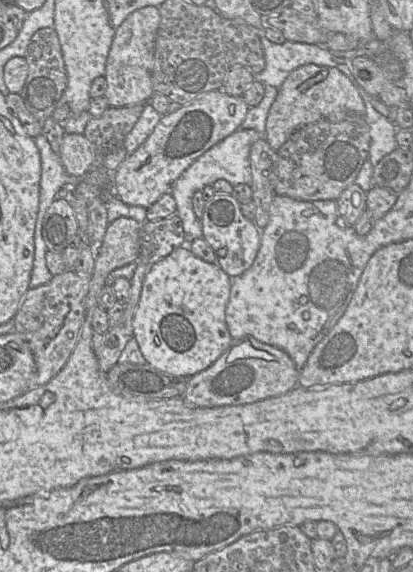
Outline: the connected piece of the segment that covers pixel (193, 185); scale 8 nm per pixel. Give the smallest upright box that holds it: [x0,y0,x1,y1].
[170,129,263,244]

